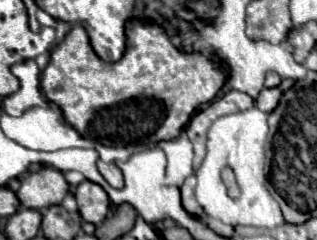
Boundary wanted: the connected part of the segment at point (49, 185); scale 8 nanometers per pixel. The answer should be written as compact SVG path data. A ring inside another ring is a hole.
M42 166L38 172L32 172L28 178L22 180L22 186L16 194L22 206L40 210L46 206L60 204L68 192L70 186L60 170Z

